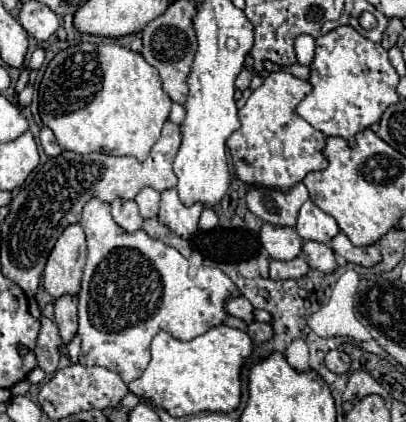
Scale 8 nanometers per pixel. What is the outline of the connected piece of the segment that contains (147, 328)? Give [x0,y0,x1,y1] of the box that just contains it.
[77,198,237,384]

